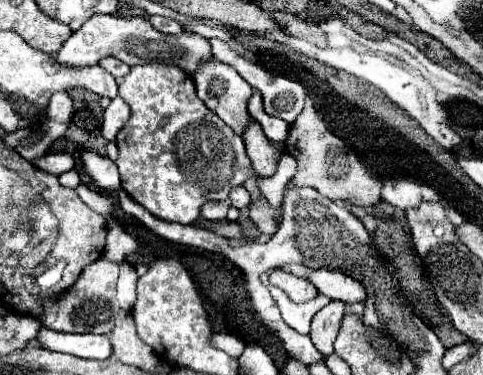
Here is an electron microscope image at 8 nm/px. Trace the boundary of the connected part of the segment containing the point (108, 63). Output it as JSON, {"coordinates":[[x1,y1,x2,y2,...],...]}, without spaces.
{"coordinates":[[104,58,104,60,100,62,100,66,102,66,104,70,108,70,114,78,122,78,122,76,126,76,128,70,130,70,128,64,124,64,124,62,116,60,116,58]]}

